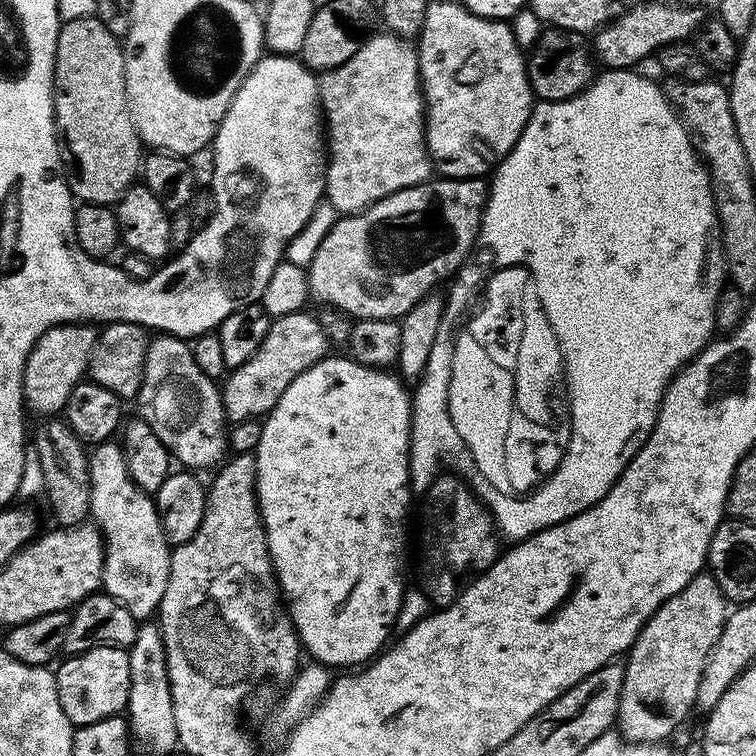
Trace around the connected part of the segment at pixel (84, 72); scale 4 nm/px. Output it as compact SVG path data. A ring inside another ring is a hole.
M94 14L61 23L54 58L54 114L66 165L68 188L85 204L115 205L126 189L137 183L142 168L142 141L128 109L124 50L121 41Z

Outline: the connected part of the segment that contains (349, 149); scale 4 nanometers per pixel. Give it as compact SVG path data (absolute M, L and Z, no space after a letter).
M391 34L376 35L369 35L364 45L358 50L358 54L354 54L354 58L350 58L350 62L342 62L342 66L323 73L318 80L322 120L326 125L326 148L330 153L326 160L326 200L340 214L362 212L365 208L370 207L372 204L377 204L379 200L394 194L398 190L406 190L410 186L418 186L424 180L429 179L434 172L434 165L428 155L428 145L424 143L426 109L424 106L424 94L420 87L420 67L418 66L415 47L409 41L401 40L398 36Z

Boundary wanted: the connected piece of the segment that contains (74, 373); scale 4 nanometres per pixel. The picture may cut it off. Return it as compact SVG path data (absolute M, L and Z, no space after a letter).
M81 322L59 324L56 328L46 330L42 338L38 338L24 367L24 403L29 413L37 412L37 417L40 418L52 418L63 413L74 386L85 379L88 359L96 345L97 335L97 329L91 323Z

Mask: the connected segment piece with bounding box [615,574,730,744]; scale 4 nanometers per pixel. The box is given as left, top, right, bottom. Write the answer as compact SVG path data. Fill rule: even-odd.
M701 574L695 576L682 590L678 590L678 594L668 599L641 626L635 642L628 649L626 659L623 661L624 681L615 723L620 736L630 743L659 744L667 741L667 736L675 734L676 727L696 708L698 682L702 678L706 658L710 650L714 650L718 634L722 634L722 626L728 620L729 611L729 601L725 600L718 582L711 574Z

